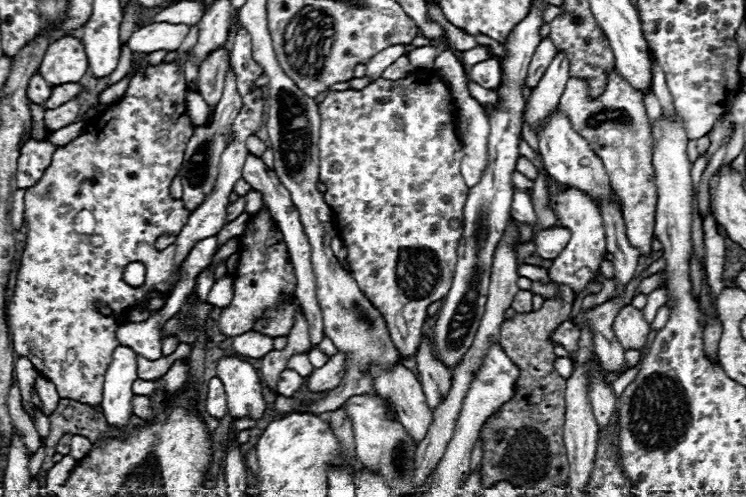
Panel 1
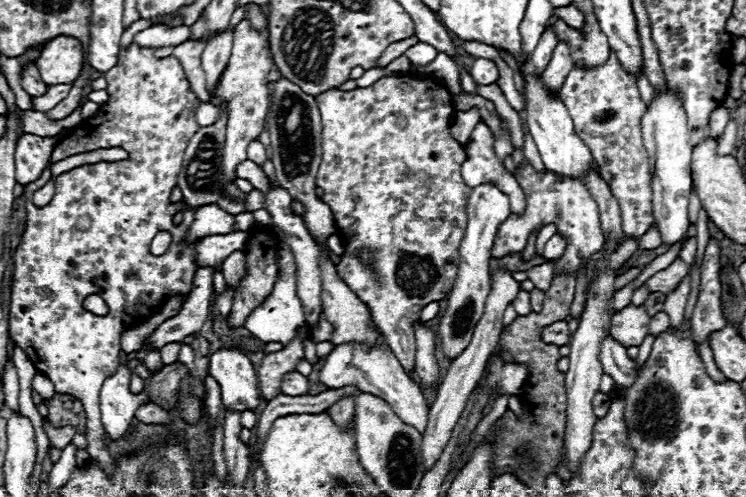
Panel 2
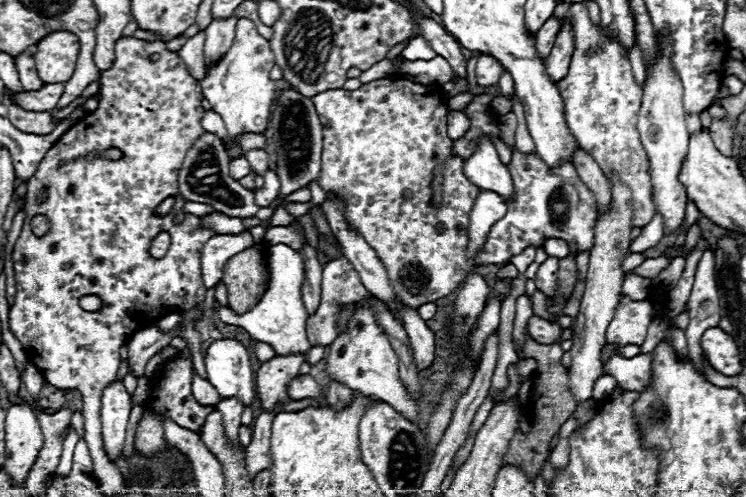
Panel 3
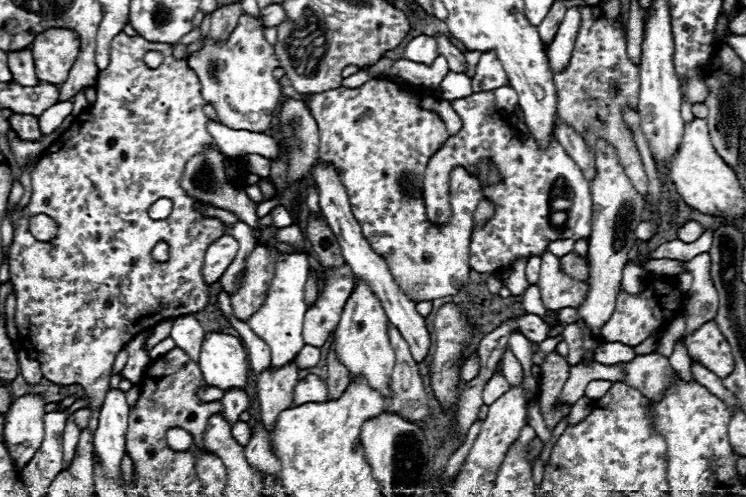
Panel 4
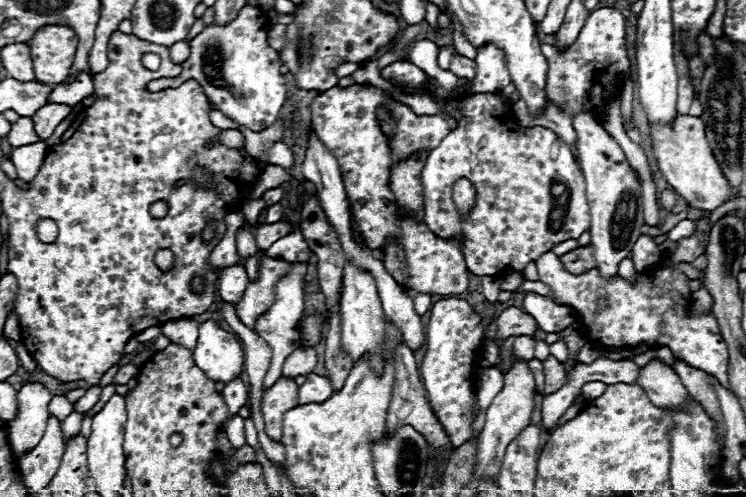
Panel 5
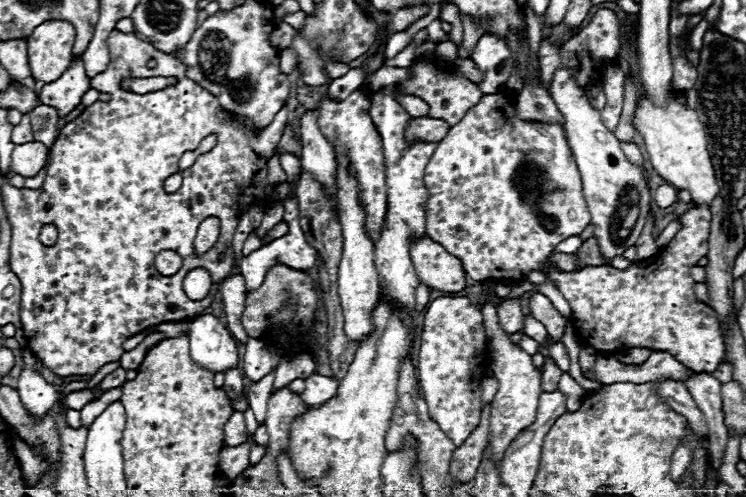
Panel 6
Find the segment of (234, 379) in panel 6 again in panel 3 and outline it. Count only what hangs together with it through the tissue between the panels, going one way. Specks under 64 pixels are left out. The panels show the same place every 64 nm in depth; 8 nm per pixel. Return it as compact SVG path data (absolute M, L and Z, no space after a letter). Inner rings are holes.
M230 398L230 400L220 400L216 404L216 408L222 412L222 422L224 422L224 430L226 430L226 436L228 440L232 442L234 448L244 448L240 444L240 438L238 438L238 428L242 426L240 424L240 414L244 410L242 402L236 400L236 398Z

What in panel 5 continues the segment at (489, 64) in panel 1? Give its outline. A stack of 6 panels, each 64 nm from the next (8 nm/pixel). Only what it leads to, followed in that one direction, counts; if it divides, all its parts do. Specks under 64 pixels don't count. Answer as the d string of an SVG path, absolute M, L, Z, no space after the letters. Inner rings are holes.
M494 44L478 48L476 56L476 76L470 82L472 92L490 92L498 94L504 86L510 84L506 56Z

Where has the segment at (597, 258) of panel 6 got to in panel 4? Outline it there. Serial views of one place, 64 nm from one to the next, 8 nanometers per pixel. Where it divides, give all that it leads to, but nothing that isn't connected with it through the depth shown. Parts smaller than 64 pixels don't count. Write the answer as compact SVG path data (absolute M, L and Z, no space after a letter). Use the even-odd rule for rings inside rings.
M574 252L562 256L562 258L560 258L560 264L562 264L564 272L566 272L572 280L586 280L586 278L588 278L588 272L590 272L588 262L582 260L582 258L578 258Z

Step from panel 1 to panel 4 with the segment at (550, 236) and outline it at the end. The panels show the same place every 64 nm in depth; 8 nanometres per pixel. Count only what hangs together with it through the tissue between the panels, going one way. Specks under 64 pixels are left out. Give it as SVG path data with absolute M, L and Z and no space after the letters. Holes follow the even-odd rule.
M554 240L548 244L548 252L556 254L558 258L562 258L564 254L568 254L572 250L574 250L574 240Z

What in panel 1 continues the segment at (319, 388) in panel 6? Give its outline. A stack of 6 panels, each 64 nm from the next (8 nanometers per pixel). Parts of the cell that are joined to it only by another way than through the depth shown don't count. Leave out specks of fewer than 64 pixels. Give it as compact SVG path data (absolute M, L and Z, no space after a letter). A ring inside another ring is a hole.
M284 370L284 372L280 372L280 380L278 380L276 390L280 396L292 396L294 392L298 392L302 388L302 382L304 382L304 378L298 372Z

